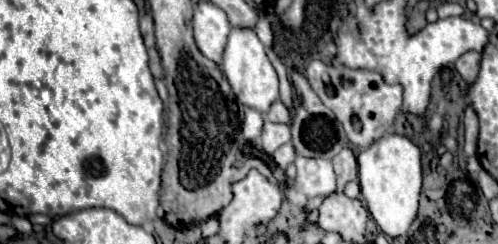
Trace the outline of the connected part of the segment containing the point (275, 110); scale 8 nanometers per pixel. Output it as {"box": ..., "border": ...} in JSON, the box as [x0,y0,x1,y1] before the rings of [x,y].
{"box":[266,101,290,123],"border":[[[276,101],[276,103],[270,107],[270,111],[268,111],[266,119],[268,119],[268,121],[272,121],[272,123],[290,123],[288,109],[282,105],[282,101]]]}

